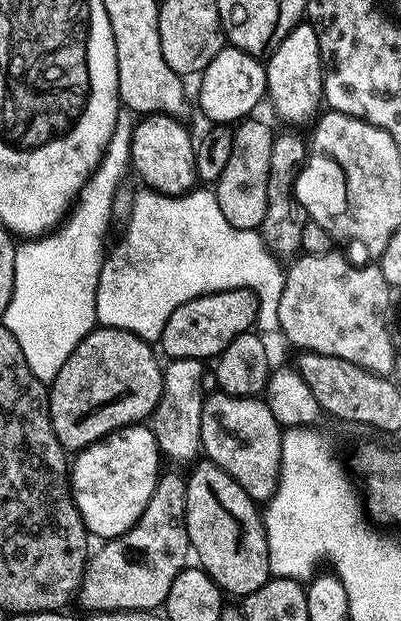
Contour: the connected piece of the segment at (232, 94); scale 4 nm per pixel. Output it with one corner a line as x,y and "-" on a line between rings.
232,45
222,46
219,53
199,76
201,84
197,87
197,103
201,111
213,125
233,125
252,116
253,111
266,98
265,63
256,55
248,55

